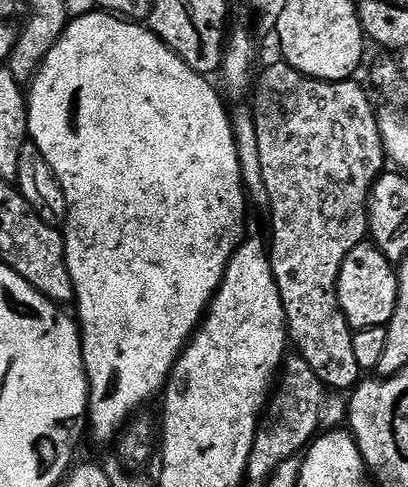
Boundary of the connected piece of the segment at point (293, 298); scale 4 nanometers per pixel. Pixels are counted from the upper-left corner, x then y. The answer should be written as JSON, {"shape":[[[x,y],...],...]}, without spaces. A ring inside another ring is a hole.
{"shape":[[[283,59],[266,66],[259,77],[260,74],[254,81],[256,98],[250,104],[250,112],[258,135],[262,179],[272,204],[270,260],[286,311],[288,336],[295,352],[310,363],[310,371],[318,375],[325,387],[351,391],[360,384],[362,370],[354,355],[354,330],[348,325],[340,306],[336,284],[340,278],[340,264],[346,255],[350,255],[354,247],[365,244],[369,236],[368,198],[372,195],[372,185],[386,169],[380,118],[377,110],[372,110],[367,91],[356,79],[315,81]]]}

